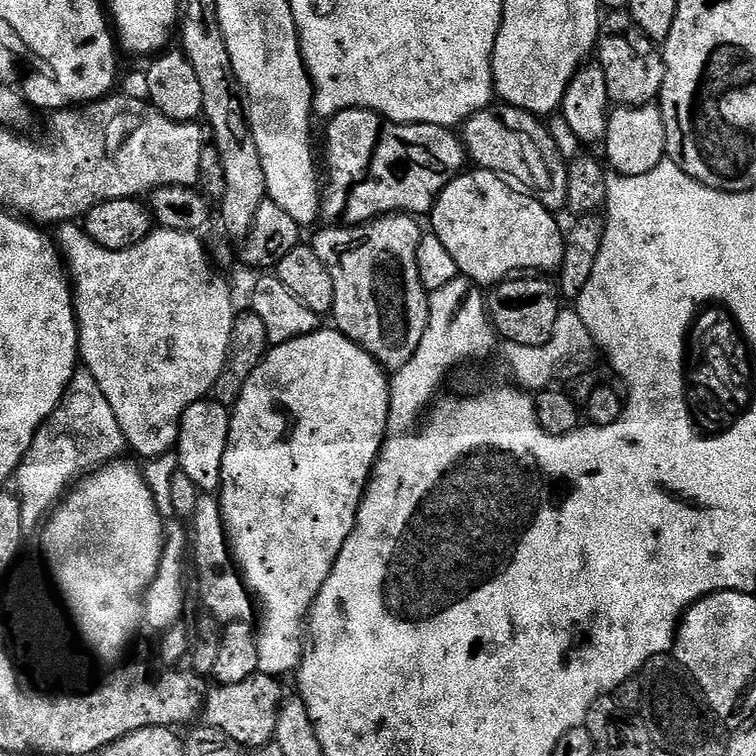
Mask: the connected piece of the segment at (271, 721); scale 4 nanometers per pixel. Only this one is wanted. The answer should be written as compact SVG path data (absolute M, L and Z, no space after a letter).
M252 674L237 684L221 684L213 687L213 692L211 689L204 697L203 723L237 745L249 744L250 747L259 749L276 735L276 719L282 703L279 684L275 676Z

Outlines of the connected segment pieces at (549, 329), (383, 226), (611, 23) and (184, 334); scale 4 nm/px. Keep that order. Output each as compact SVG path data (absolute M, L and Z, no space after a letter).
M524 274L519 278L500 281L487 293L488 319L491 320L493 329L505 336L508 344L542 346L550 342L550 334L554 334L554 322L558 322L562 304L555 295L551 296L554 284L548 280L551 279L540 274Z
M389 212L367 224L321 227L321 232L310 240L310 247L330 270L330 278L334 278L334 306L330 316L336 319L336 331L366 350L366 354L374 357L389 373L398 371L414 358L414 350L418 350L418 342L422 342L428 325L430 294L422 286L422 278L418 278L416 255L422 229L416 220L419 219L407 212Z
M612 10L601 19L600 36L596 39L598 63L606 78L608 99L613 105L637 108L653 103L662 90L662 82L668 71L664 65L664 53L634 22L627 10Z
M64 222L55 229L54 239L64 258L66 271L72 286L72 299L76 305L76 325L80 335L79 359L83 367L90 374L94 374L94 382L102 386L102 394L106 394L106 402L110 402L110 410L114 410L114 418L118 418L118 426L122 426L125 445L132 448L140 456L152 460L155 456L164 456L177 447L180 423L182 416L192 403L205 399L215 389L218 374L226 366L228 347L230 346L230 330L234 326L238 312L232 309L232 292L228 284L215 272L213 261L210 259L209 249L204 249L204 244L195 231L179 232L178 230L157 227L149 231L148 237L129 248L110 250L96 241L95 236L89 236L83 227L76 222Z

